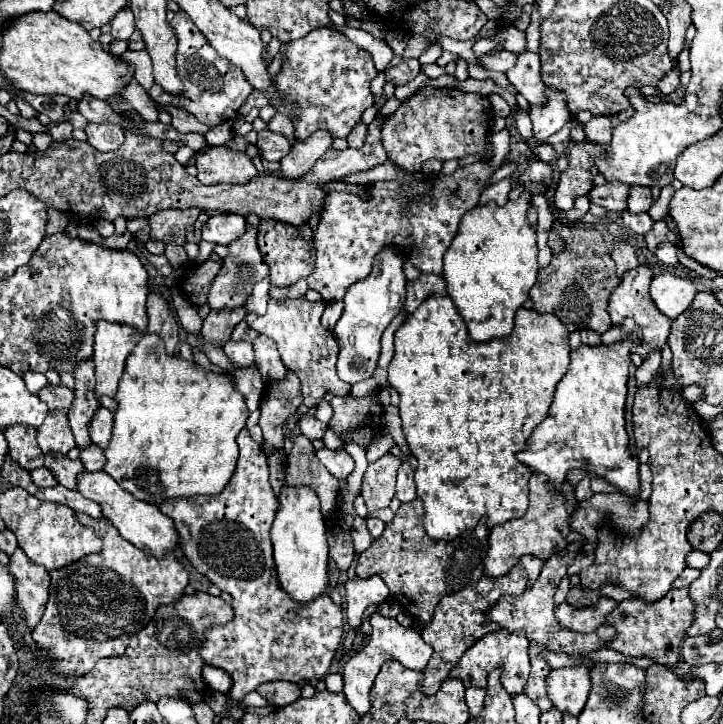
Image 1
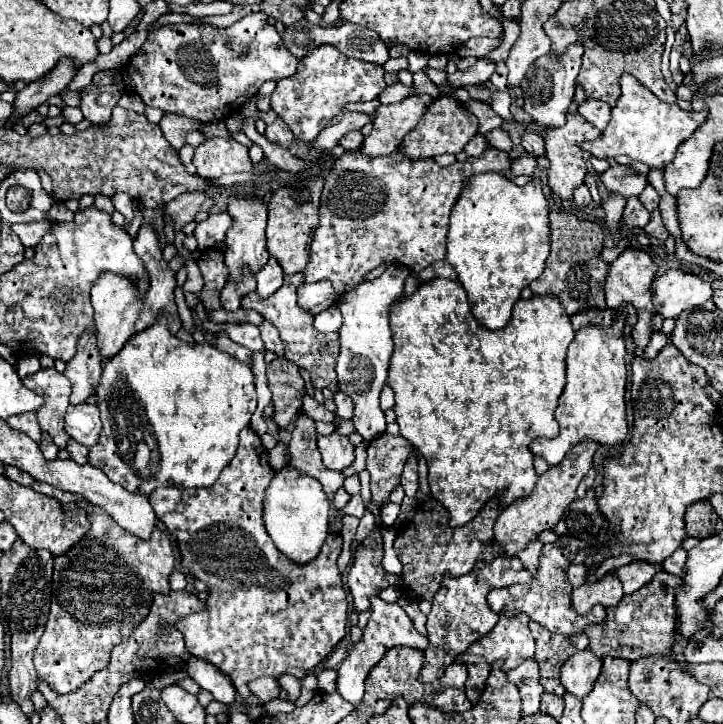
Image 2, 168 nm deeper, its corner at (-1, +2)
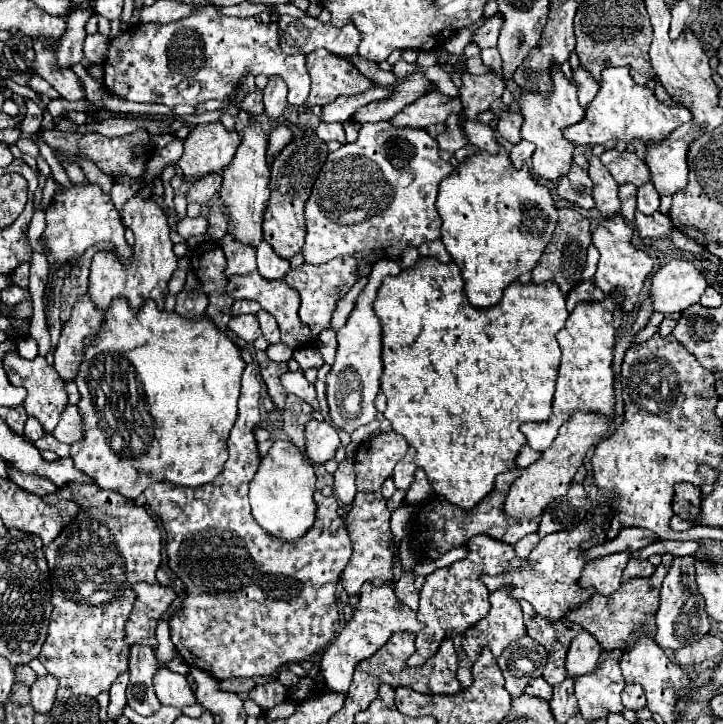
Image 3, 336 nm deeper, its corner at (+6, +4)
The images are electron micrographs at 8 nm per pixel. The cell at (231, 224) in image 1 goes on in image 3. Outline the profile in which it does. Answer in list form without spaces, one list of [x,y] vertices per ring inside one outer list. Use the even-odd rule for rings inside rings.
[[[198,216],[198,218],[182,218],[176,226],[176,232],[184,238],[184,240],[190,240],[194,236],[200,236],[200,234],[206,234],[206,228],[208,228],[208,220],[204,216]]]

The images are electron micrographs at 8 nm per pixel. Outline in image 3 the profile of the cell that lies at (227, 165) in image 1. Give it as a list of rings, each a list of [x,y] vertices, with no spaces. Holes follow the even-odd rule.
[[[222,122],[200,124],[184,140],[184,154],[178,160],[184,176],[198,178],[210,172],[222,172],[240,146],[236,130],[226,130]]]

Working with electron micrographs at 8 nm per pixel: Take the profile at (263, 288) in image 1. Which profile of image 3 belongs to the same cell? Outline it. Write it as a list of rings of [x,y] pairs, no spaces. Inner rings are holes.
[[[268,242],[258,246],[258,272],[266,280],[280,280],[290,270],[290,262],[286,258],[278,258]]]

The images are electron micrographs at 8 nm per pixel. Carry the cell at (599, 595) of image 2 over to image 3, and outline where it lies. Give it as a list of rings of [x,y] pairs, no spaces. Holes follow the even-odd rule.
[[[618,552],[618,554],[608,554],[604,558],[596,558],[590,560],[580,576],[580,586],[594,586],[598,594],[602,596],[610,596],[620,588],[620,578],[622,572],[630,560],[632,552]]]

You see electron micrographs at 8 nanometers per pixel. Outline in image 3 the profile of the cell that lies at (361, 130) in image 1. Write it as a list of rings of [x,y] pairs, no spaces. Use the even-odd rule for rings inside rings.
[[[320,122],[316,128],[316,134],[320,140],[330,142],[330,140],[338,140],[340,144],[346,144],[346,136],[344,136],[344,128],[342,124],[324,124]]]

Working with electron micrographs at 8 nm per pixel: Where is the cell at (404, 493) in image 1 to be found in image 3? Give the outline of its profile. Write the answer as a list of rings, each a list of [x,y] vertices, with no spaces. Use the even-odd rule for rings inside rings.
[[[408,448],[406,456],[396,464],[392,480],[396,488],[408,490],[410,484],[414,482],[414,472],[416,472],[416,464],[414,464],[414,448]]]

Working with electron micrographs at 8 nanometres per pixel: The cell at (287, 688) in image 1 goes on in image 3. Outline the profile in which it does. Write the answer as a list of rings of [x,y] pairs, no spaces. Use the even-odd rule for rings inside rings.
[[[230,678],[230,680],[226,680],[226,682],[218,682],[218,686],[220,686],[220,690],[224,690],[224,692],[236,692],[236,694],[246,696],[256,684],[254,684],[250,678]]]

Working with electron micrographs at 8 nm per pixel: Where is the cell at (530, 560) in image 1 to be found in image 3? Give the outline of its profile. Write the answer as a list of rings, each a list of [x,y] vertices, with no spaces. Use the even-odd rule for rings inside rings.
[[[534,532],[534,534],[524,536],[522,540],[518,540],[518,542],[514,544],[516,554],[518,554],[520,558],[524,558],[524,560],[526,560],[526,558],[528,558],[528,554],[532,552],[532,548],[538,544],[538,540],[540,540],[540,538],[538,538],[538,534],[536,534],[536,532]]]

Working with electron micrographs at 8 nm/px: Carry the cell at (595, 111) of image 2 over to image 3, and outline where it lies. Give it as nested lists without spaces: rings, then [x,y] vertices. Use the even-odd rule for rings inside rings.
[[[580,66],[576,68],[576,70],[572,70],[572,74],[574,74],[574,82],[576,82],[576,86],[578,86],[578,98],[580,98],[580,106],[582,108],[586,108],[590,102],[592,102],[592,98],[596,96],[596,92],[598,92],[598,82],[594,82],[594,78],[590,78],[590,74],[586,74]]]

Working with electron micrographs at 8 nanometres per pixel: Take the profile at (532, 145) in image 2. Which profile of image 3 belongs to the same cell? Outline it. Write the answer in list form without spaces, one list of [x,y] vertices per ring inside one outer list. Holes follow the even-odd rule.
[[[502,110],[498,114],[498,132],[502,138],[506,138],[512,144],[518,144],[520,138],[520,124],[522,124],[522,114],[514,110]]]

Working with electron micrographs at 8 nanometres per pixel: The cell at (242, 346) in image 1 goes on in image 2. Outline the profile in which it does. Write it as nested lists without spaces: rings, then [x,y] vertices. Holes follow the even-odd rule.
[[[219,324],[219,328],[225,330],[233,342],[249,348],[251,352],[259,352],[263,348],[259,330],[253,324]]]

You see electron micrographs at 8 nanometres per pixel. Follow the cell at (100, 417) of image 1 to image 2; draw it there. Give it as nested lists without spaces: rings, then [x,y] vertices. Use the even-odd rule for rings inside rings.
[[[79,404],[69,406],[65,414],[65,430],[73,440],[83,446],[93,446],[101,434],[101,420],[97,404]]]

